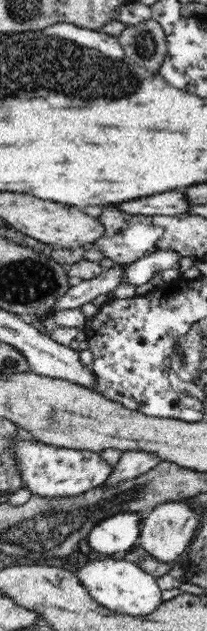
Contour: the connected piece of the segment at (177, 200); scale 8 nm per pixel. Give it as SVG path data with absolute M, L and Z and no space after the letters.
M181 190L160 192L152 196L142 196L136 200L126 200L118 204L108 204L116 207L126 215L156 216L184 214L190 208L188 199L182 195Z

